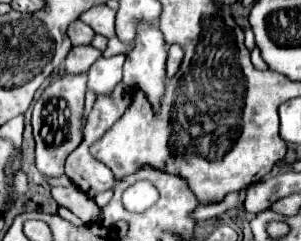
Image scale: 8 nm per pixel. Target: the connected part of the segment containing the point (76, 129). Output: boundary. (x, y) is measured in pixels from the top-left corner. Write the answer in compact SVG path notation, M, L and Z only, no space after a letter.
M67 74L55 80L49 88L45 88L41 98L33 106L31 124L33 124L33 136L37 142L35 162L43 178L59 178L63 174L65 158L83 140L85 92L87 92L87 74Z

